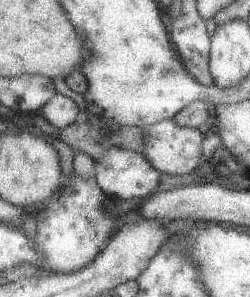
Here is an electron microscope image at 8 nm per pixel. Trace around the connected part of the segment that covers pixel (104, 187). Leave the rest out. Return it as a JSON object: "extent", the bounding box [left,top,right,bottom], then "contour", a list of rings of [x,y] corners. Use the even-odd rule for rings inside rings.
{"extent":[94,146,161,199],"contour":[[[119,146],[107,147],[99,159],[94,161],[95,178],[94,182],[102,190],[105,196],[111,198],[127,199],[145,198],[149,196],[161,178],[160,172],[157,172],[141,153],[130,151]]]}

